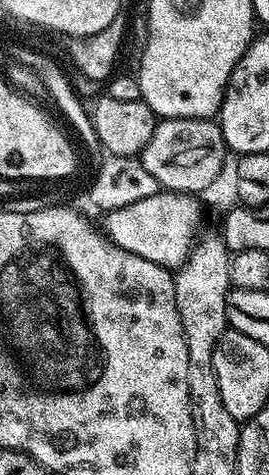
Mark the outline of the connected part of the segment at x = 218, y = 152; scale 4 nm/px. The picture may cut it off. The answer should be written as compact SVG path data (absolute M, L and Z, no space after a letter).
M168 118L158 119L155 134L141 151L140 162L162 189L170 192L202 194L217 180L225 164L227 149L216 119Z

